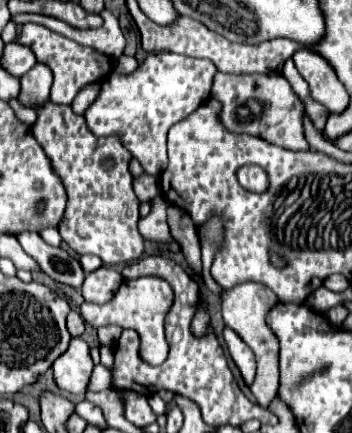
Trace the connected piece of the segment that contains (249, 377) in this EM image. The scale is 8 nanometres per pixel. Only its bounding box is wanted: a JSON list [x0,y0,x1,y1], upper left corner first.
[222,328,256,386]

